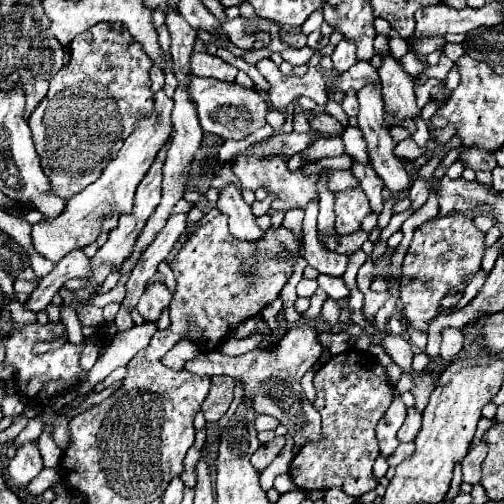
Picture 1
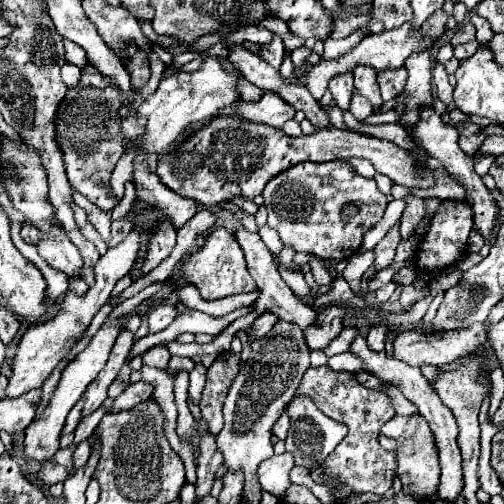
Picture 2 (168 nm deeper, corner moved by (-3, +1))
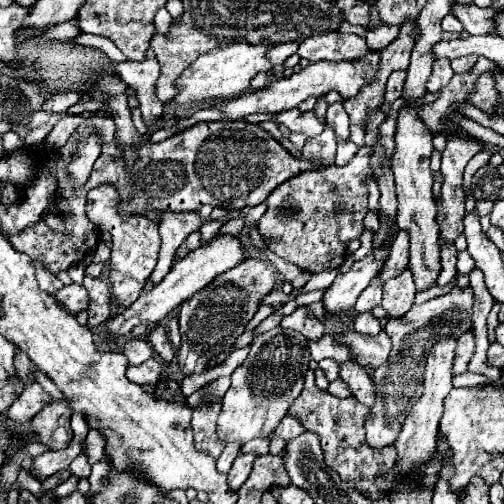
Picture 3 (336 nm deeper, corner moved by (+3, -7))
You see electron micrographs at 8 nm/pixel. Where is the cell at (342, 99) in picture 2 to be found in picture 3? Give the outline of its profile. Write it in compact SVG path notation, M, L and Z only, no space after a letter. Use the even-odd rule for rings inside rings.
M334 102L334 104L330 104L330 106L328 106L326 122L336 130L338 140L348 138L348 114L346 114L346 110L344 110L342 102Z

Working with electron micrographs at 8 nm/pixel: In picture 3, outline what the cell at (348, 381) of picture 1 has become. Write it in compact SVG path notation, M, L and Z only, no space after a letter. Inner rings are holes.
M308 370L304 388L302 388L300 396L294 400L294 404L290 406L288 414L292 418L300 420L300 424L304 424L304 428L320 434L320 438L324 442L324 460L332 470L336 470L340 474L340 478L344 482L348 482L368 500L384 498L384 490L378 488L376 480L380 476L386 476L392 470L392 466L396 462L396 448L386 446L384 450L372 450L366 446L364 422L370 416L370 408L358 406L354 396L342 400L342 398L332 396L330 392L320 390L314 384L314 372Z

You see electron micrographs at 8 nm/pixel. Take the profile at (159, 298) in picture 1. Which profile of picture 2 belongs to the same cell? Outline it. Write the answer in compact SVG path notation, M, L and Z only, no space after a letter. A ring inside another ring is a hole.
M162 302L156 304L150 314L148 314L148 324L150 324L150 332L160 332L164 328L170 326L170 322L176 318L176 308L170 302Z

